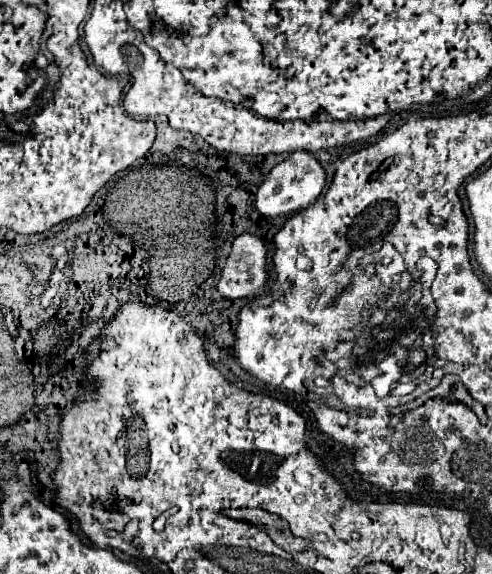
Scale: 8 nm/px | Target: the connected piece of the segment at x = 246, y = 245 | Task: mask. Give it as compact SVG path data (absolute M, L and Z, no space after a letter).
M240 234L232 242L232 252L222 270L218 282L218 292L224 298L236 300L258 292L268 278L266 248L264 242L258 242L256 236Z

